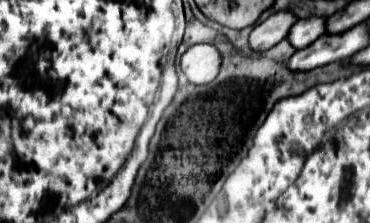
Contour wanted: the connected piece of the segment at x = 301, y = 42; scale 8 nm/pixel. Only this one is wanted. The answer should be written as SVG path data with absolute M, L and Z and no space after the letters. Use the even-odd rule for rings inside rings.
M311 16L311 18L301 18L289 32L287 40L295 46L295 48L305 48L309 44L313 44L317 38L321 38L327 30L325 30L327 18L323 16Z

